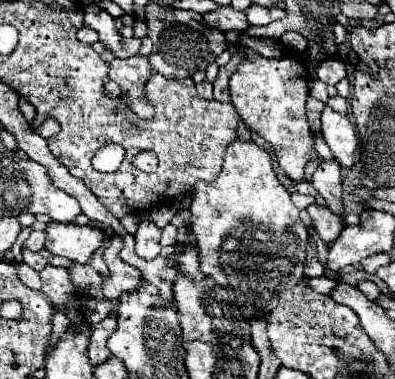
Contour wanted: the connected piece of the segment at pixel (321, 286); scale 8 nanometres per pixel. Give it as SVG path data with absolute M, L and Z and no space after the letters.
M328 277L310 279L310 285L312 285L318 293L324 293L324 295L330 295L330 293L336 289L336 281L334 281L334 279L328 279Z

